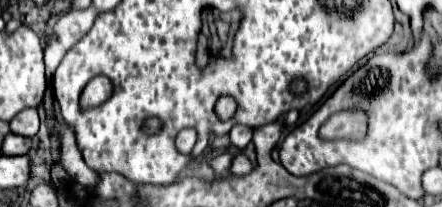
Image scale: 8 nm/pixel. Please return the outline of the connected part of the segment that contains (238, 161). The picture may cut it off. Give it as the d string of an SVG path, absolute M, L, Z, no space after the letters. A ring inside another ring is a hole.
M239 152L239 154L233 158L231 172L235 172L235 176L249 174L249 172L251 172L251 168L253 168L253 164L251 164L251 160L249 160L249 158L247 158L243 152Z

